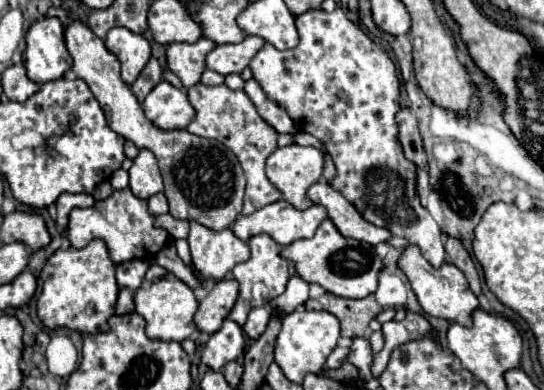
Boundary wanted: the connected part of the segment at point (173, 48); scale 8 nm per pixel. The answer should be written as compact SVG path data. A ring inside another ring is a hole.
M200 37L196 43L170 43L166 51L168 67L180 77L186 89L196 85L206 69L206 55L214 49L212 39Z

